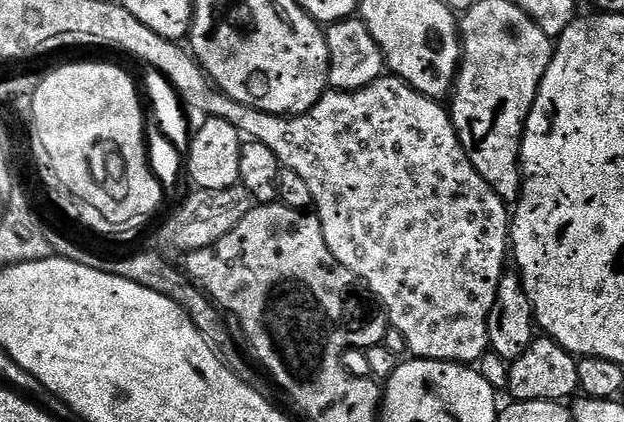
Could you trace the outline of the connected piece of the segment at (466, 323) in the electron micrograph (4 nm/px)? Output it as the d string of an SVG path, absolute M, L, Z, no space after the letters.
M182 47L177 53L177 65L160 66L159 71L168 77L173 90L180 97L182 106L186 110L201 113L205 117L218 117L231 123L241 132L242 138L263 143L263 147L275 151L275 159L279 159L282 169L295 171L303 183L307 183L313 200L312 208L317 214L323 227L323 239L327 239L327 247L331 247L331 255L339 259L343 267L347 267L356 275L358 281L365 282L366 290L383 306L387 314L388 324L398 329L399 334L406 340L408 352L414 358L423 361L456 361L458 363L477 363L485 356L489 349L489 316L497 306L497 292L501 276L507 271L505 257L511 253L511 209L499 195L495 195L493 188L475 171L471 159L461 146L457 132L453 126L453 119L448 108L445 109L440 100L423 95L415 91L406 81L396 75L383 75L375 83L365 89L357 89L353 93L344 91L329 91L310 107L306 113L296 115L282 115L279 113L264 113L250 105L235 103L226 97L216 85L210 82L205 70L197 64L196 57L188 48Z

